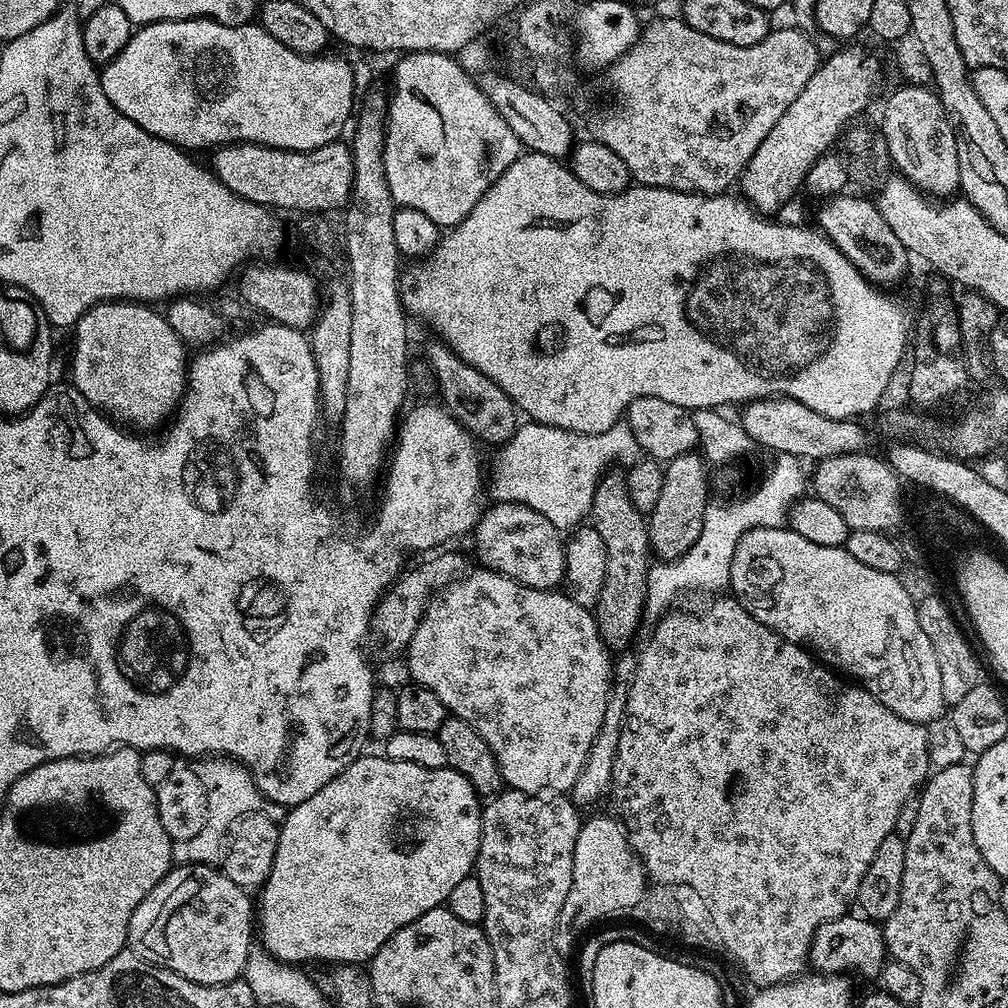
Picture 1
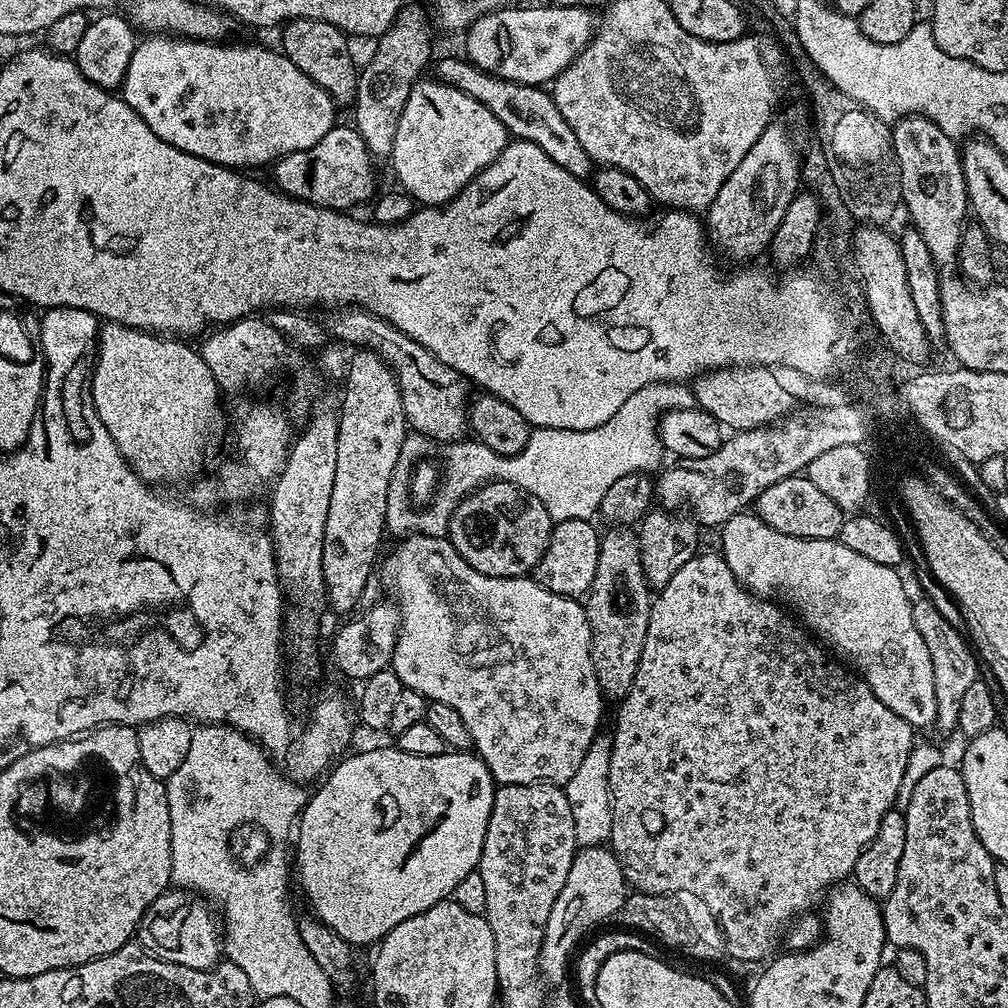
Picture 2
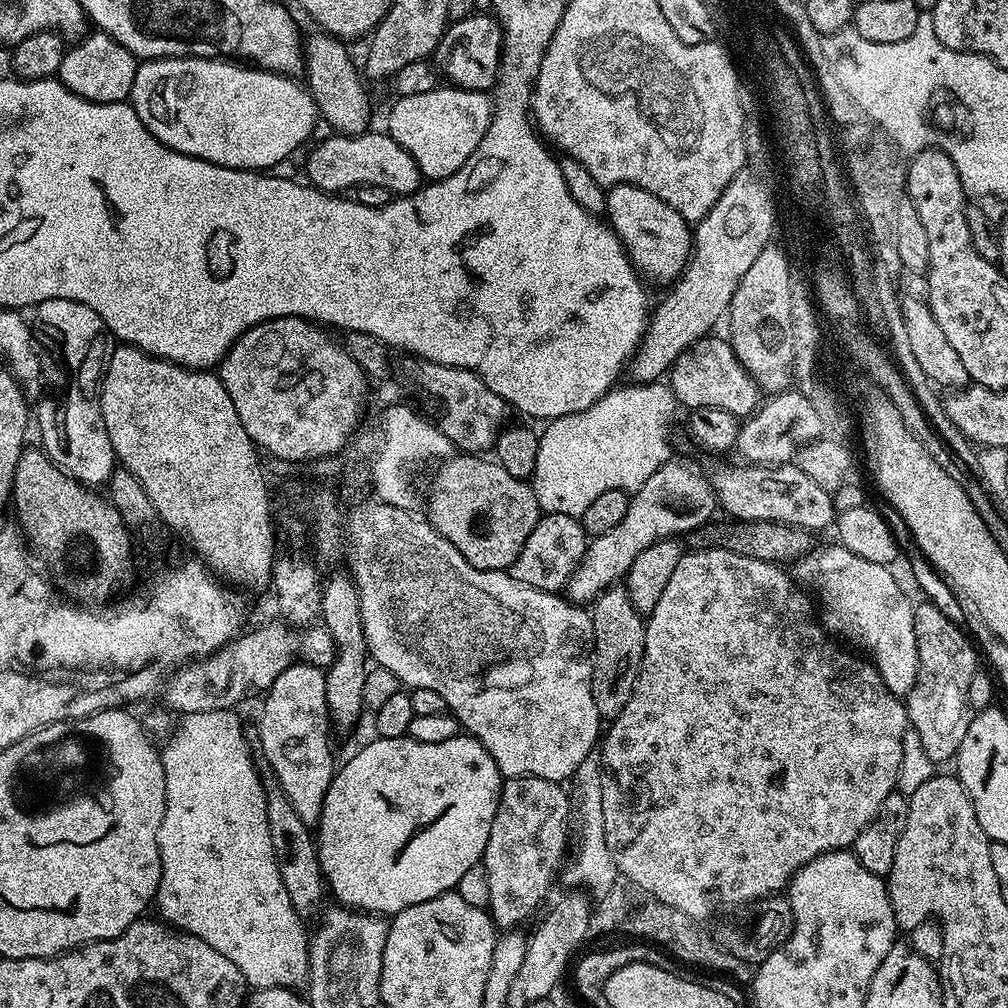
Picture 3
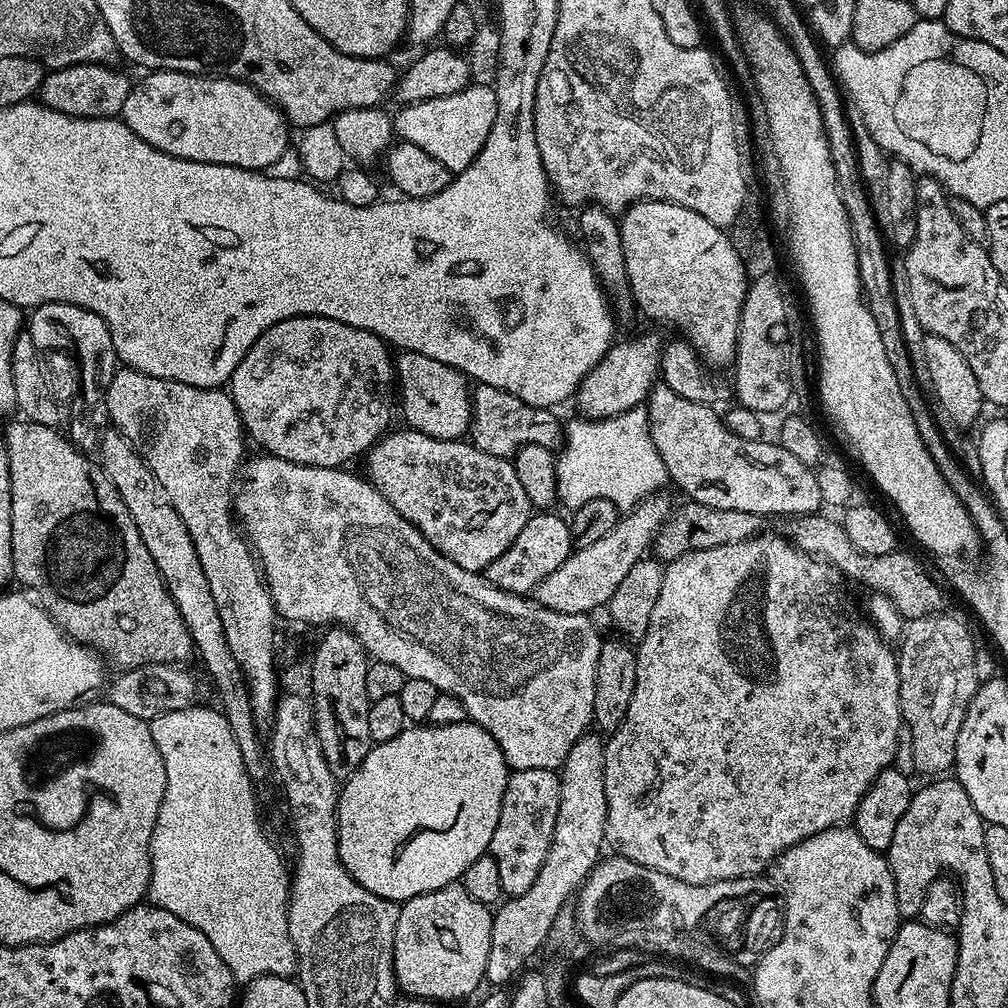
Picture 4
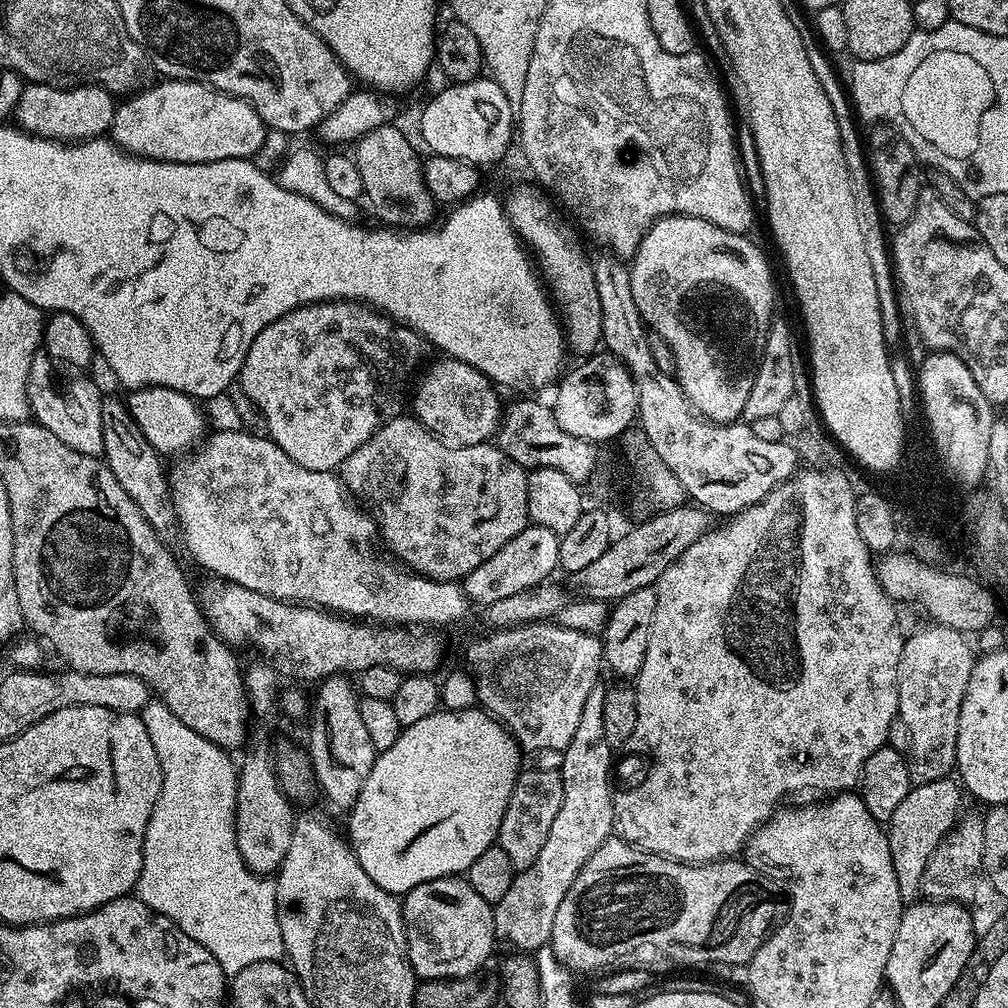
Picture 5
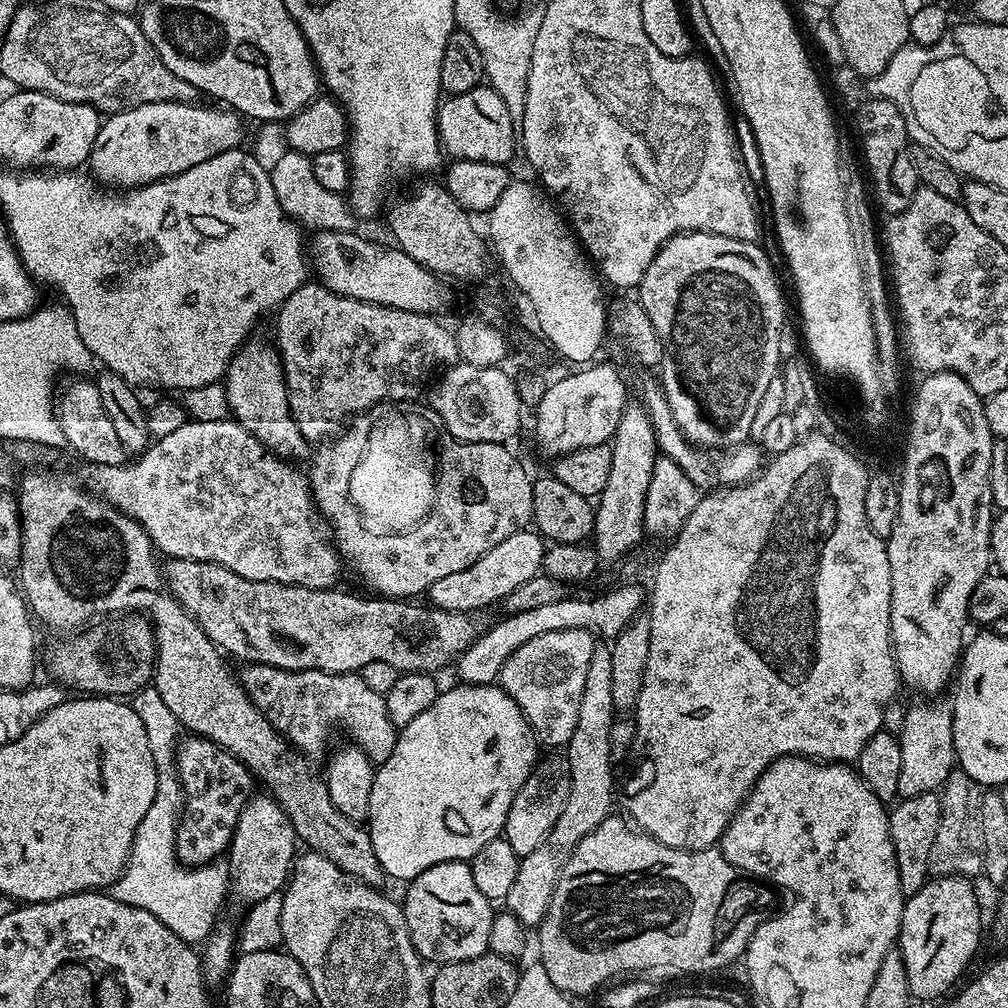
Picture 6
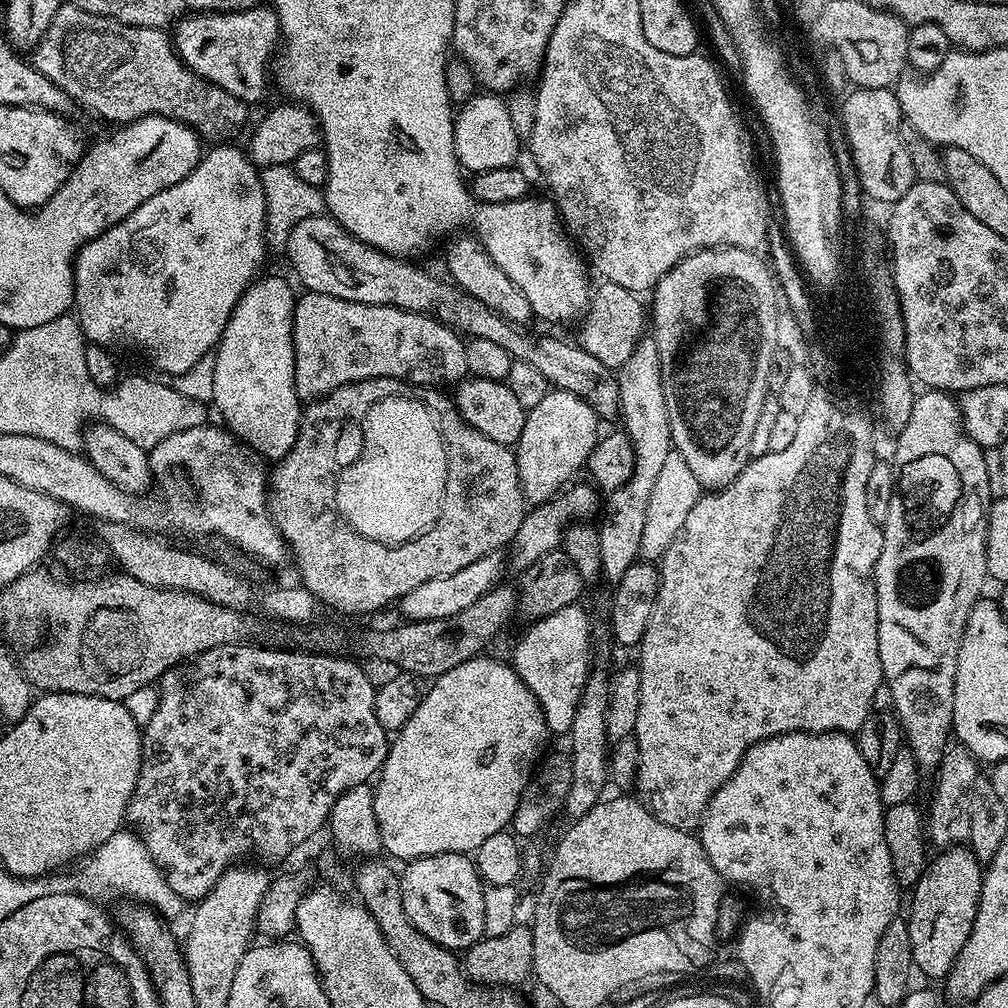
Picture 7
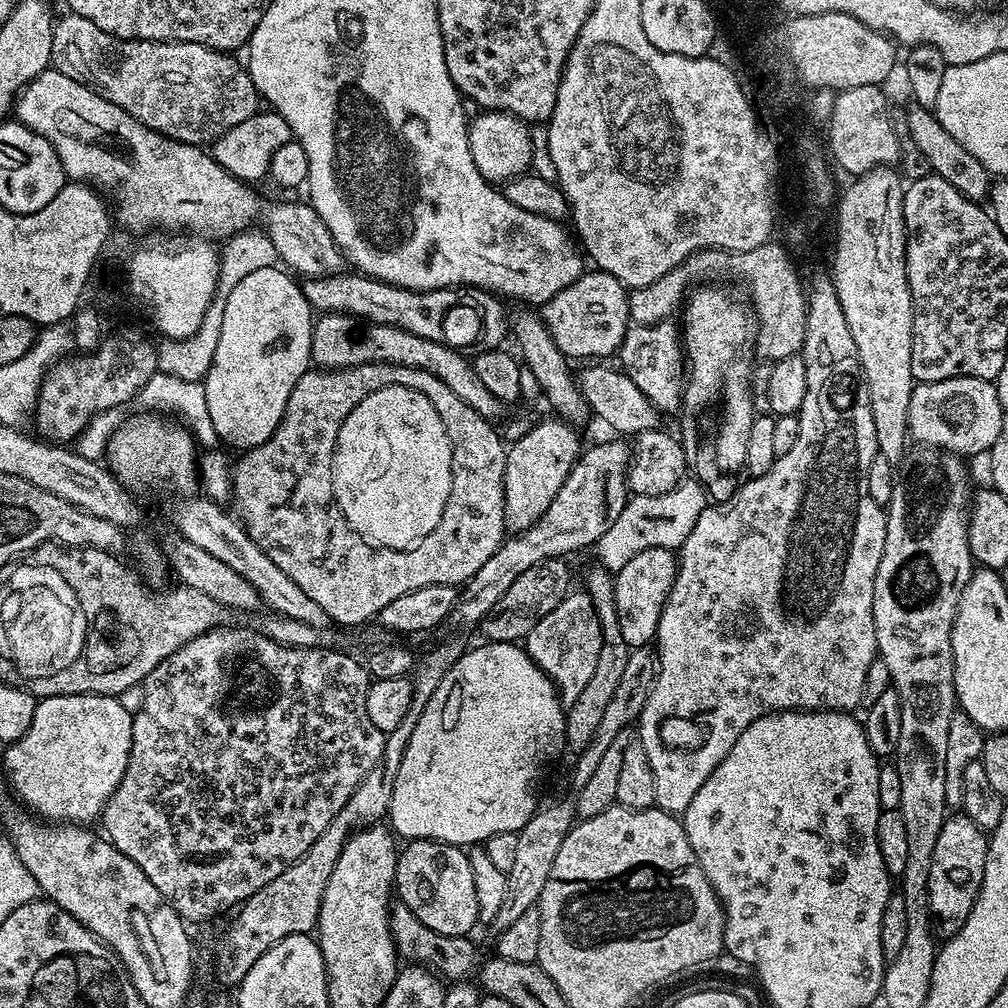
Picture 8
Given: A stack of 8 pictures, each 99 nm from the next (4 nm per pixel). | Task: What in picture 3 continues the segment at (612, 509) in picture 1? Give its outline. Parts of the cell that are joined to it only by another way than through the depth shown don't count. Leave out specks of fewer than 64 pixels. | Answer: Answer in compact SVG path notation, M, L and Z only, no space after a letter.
M624 586L607 588L590 605L592 613L592 693L601 721L611 722L630 702L644 653L645 617L630 602Z

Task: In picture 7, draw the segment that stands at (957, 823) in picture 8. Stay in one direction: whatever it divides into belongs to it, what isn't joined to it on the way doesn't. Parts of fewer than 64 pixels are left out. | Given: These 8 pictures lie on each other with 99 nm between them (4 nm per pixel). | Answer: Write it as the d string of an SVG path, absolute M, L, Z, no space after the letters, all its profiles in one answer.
M967 847L945 848L927 861L924 873L911 889L912 913L906 916L910 930L910 950L915 971L930 979L947 977L951 972L970 930L974 930L974 918L978 914L978 902L982 890L981 861Z

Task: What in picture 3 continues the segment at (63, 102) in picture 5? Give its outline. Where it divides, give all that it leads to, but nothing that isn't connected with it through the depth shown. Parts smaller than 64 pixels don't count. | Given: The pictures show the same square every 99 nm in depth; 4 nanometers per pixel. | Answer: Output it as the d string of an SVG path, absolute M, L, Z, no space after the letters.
M99 30L89 31L83 39L73 44L76 45L73 48L71 45L62 58L58 73L60 83L90 102L118 104L131 97L138 60L130 50L126 50L126 46Z

